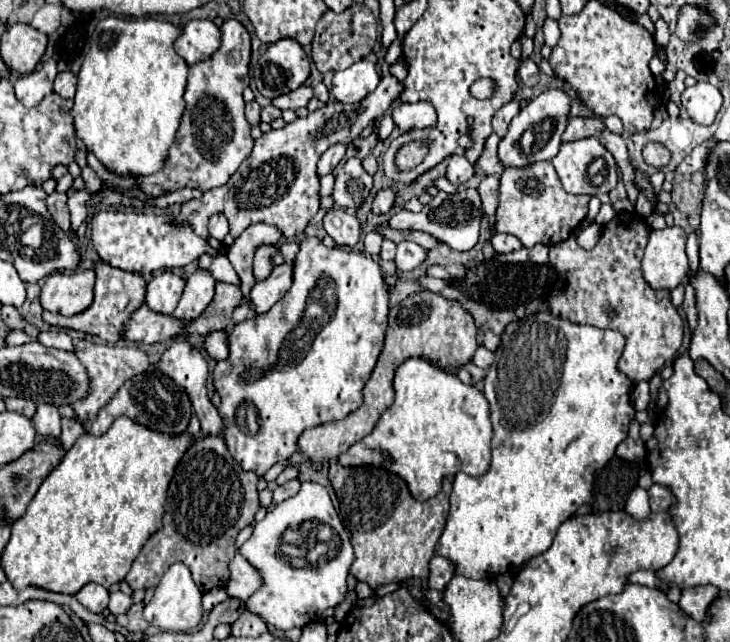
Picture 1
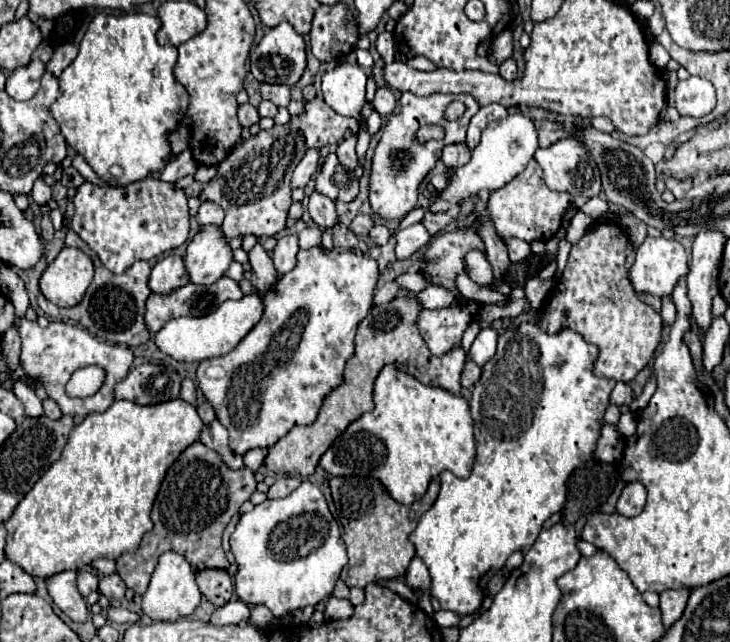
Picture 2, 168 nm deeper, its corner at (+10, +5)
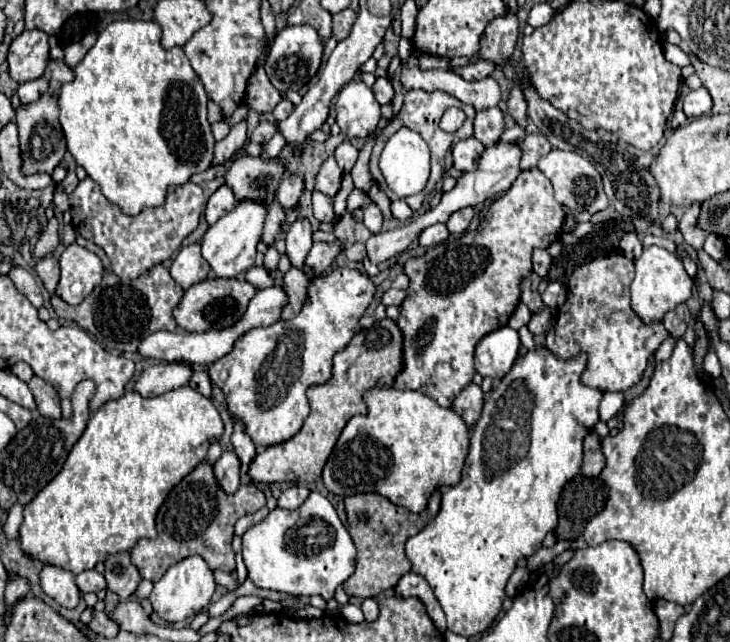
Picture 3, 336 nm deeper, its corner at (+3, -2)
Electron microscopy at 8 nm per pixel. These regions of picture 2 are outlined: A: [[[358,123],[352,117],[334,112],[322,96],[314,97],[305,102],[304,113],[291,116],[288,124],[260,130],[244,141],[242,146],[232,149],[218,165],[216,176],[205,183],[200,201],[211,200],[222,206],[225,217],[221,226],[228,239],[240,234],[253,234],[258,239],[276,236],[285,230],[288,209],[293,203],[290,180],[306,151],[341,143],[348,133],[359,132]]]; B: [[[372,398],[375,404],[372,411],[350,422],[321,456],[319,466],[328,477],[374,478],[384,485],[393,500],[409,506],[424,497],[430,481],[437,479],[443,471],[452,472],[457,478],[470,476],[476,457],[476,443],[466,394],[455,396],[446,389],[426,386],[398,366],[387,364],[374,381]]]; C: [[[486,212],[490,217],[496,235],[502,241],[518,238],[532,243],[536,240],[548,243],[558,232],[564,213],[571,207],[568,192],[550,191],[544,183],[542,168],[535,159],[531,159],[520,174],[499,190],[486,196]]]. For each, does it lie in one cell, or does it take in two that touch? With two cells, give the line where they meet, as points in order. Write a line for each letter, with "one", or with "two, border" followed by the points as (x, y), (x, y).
A: one
B: one
C: one

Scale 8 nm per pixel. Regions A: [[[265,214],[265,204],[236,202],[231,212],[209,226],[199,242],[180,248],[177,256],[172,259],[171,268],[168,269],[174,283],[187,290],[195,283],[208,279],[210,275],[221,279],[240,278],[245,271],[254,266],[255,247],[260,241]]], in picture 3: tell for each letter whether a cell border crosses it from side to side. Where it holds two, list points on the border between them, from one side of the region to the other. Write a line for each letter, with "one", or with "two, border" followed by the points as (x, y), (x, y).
A: two, border (199, 241), (200, 255), (207, 263), (211, 274)

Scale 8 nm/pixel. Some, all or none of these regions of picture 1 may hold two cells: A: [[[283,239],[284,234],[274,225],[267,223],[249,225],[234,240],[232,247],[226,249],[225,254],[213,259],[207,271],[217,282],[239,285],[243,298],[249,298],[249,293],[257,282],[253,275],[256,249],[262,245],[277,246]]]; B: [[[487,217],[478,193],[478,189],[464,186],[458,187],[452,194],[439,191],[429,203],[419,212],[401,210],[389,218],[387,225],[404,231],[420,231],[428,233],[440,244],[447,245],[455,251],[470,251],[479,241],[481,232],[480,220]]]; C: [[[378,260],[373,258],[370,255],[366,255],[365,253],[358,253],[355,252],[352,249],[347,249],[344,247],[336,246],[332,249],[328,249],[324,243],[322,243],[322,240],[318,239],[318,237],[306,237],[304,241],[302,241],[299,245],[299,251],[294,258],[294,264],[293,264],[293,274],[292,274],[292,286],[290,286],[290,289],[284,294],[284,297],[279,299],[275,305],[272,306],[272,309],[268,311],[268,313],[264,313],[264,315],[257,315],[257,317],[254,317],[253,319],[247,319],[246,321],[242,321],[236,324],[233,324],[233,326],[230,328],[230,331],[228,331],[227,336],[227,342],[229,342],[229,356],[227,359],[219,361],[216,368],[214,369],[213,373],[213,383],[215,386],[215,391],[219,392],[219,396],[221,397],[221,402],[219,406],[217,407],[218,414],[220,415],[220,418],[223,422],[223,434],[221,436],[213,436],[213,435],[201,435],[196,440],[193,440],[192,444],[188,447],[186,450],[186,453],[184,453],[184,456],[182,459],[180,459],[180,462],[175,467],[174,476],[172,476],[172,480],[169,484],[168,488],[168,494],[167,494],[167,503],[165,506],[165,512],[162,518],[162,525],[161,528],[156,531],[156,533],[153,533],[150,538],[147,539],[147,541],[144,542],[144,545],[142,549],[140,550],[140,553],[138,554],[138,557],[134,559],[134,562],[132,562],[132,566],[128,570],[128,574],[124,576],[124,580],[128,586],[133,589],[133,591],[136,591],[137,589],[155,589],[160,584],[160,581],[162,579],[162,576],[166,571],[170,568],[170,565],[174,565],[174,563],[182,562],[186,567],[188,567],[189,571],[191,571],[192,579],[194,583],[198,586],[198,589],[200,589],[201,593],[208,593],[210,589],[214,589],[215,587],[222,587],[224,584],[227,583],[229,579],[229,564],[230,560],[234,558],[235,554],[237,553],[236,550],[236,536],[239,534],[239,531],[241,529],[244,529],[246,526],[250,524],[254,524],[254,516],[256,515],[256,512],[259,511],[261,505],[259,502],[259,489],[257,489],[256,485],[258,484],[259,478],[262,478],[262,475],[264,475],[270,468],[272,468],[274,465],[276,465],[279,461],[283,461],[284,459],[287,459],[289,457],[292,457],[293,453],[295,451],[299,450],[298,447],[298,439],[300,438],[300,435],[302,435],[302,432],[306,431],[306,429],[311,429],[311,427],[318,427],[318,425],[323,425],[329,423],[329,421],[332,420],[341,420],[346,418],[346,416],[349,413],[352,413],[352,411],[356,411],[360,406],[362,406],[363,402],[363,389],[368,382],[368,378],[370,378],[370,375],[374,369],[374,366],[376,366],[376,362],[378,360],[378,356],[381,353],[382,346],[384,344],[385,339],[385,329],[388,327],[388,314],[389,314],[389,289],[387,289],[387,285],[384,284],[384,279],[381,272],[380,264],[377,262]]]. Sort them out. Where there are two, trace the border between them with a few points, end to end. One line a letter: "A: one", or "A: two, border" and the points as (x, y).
A: two, border (226, 253), (231, 267), (237, 274), (239, 284)
B: one
C: two, border (222, 435), (225, 446), (231, 456), (245, 470), (253, 472), (258, 478)

